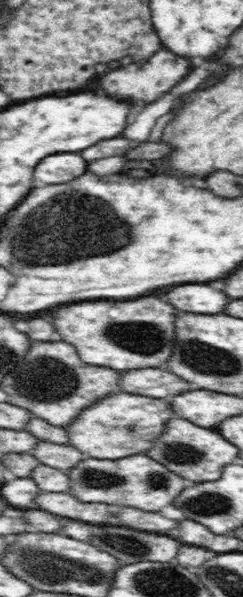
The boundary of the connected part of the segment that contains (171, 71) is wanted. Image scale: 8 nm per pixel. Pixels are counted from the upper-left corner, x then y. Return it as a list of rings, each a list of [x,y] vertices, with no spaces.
[[[158,50],[146,63],[132,62],[127,67],[118,67],[114,70],[107,70],[104,77],[100,79],[100,87],[118,99],[126,99],[126,101],[144,101],[144,103],[152,103],[156,99],[156,95],[167,93],[170,91],[182,77],[186,77],[190,73],[190,63],[188,59],[176,59],[176,55],[172,55],[170,51]]]

